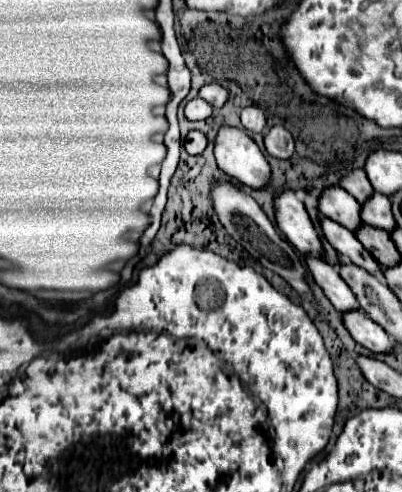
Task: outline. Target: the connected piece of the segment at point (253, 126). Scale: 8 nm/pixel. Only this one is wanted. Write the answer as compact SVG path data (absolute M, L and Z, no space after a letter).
M248 106L242 110L242 126L250 132L258 132L258 134L266 134L266 116L260 108L256 106Z

